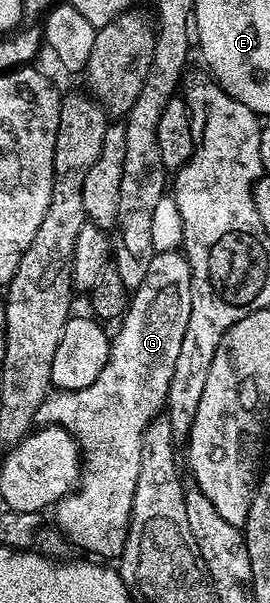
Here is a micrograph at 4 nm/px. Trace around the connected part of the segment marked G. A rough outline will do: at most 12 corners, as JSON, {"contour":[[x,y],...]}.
{"contour":[[154,253],[95,384],[36,421],[83,448],[56,529],[120,559],[147,428],[191,320],[184,253]]}

